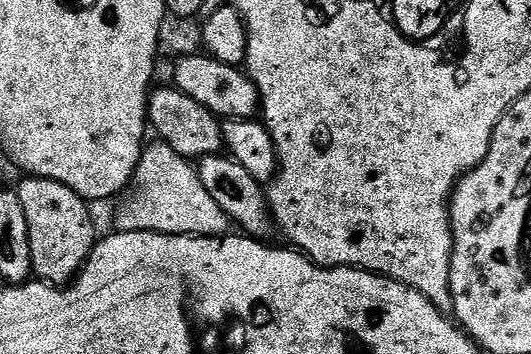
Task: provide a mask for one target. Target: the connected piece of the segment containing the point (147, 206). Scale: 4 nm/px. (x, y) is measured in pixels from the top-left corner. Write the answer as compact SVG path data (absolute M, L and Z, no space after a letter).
M160 140L150 141L142 149L131 189L120 199L121 207L113 218L117 225L114 227L120 232L146 230L156 234L189 234L192 238L224 235L228 231L225 229L230 229L231 223L223 208L219 208L219 204L215 204L209 194L199 192L196 177L181 178L181 166L183 159L179 152L175 152L175 148L171 148L171 144Z

